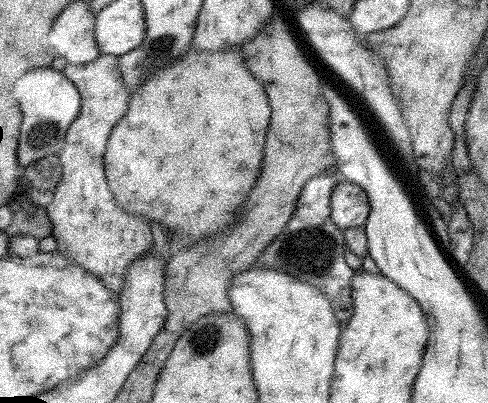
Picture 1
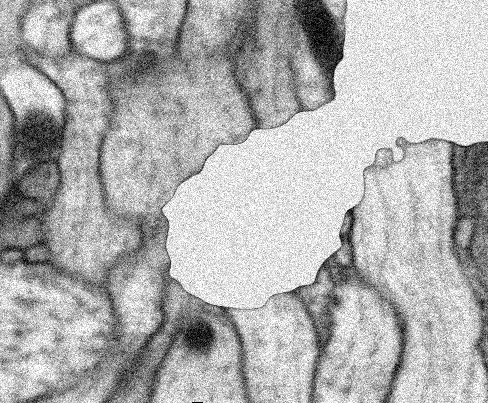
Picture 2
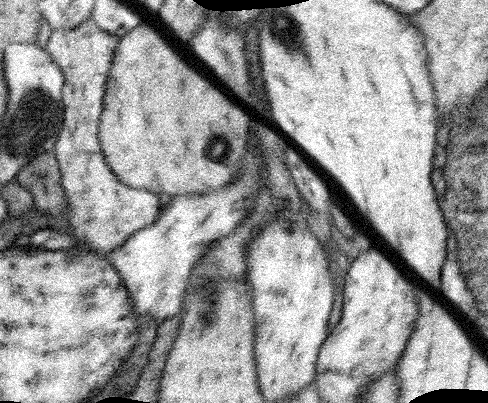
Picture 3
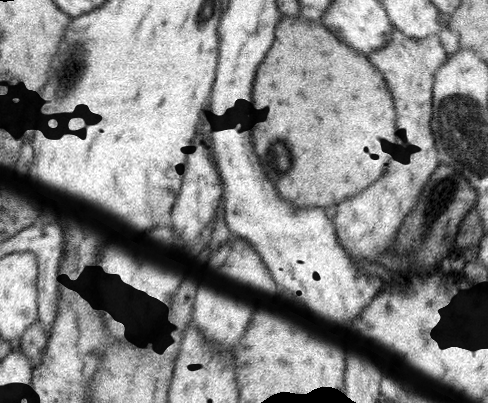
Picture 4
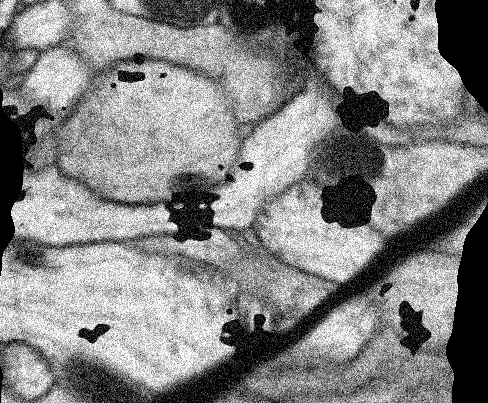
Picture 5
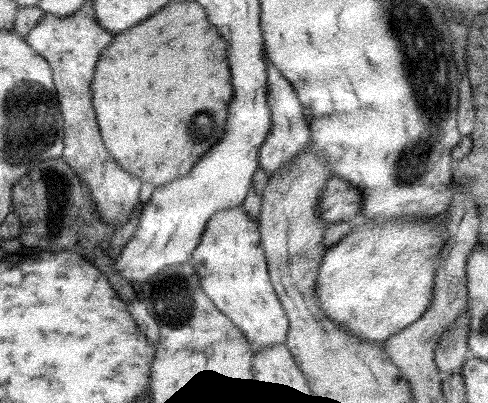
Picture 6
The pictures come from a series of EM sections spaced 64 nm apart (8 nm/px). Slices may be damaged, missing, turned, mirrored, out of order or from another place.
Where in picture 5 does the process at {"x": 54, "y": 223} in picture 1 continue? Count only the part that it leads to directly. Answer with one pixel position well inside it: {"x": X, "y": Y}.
{"x": 257, "y": 84}

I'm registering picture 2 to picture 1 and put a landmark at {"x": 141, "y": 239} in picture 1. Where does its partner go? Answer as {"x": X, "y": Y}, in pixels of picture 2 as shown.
{"x": 131, "y": 251}

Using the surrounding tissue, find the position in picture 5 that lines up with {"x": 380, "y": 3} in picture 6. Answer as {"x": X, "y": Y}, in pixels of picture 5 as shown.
{"x": 64, "y": 347}

